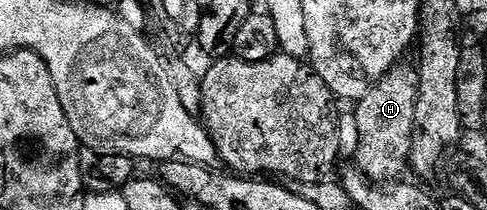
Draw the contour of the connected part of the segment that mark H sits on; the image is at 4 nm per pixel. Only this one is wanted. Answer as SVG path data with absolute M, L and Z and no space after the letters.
M401 63L395 65L380 81L374 82L355 102L356 109L356 162L355 168L363 176L377 183L396 183L405 172L409 172L410 147L412 146L412 132L414 131L414 107L418 103L418 71L416 65Z

